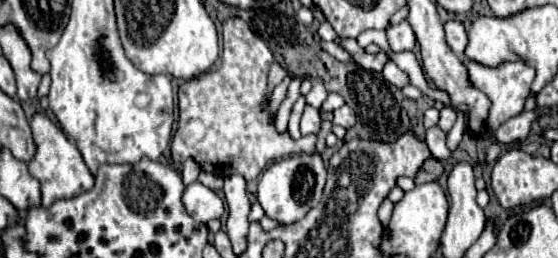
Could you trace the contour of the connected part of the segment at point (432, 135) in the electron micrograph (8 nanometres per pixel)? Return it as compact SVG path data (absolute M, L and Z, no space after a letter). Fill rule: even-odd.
M438 126L426 130L425 141L431 155L439 160L448 159L452 154L446 145L446 136Z

